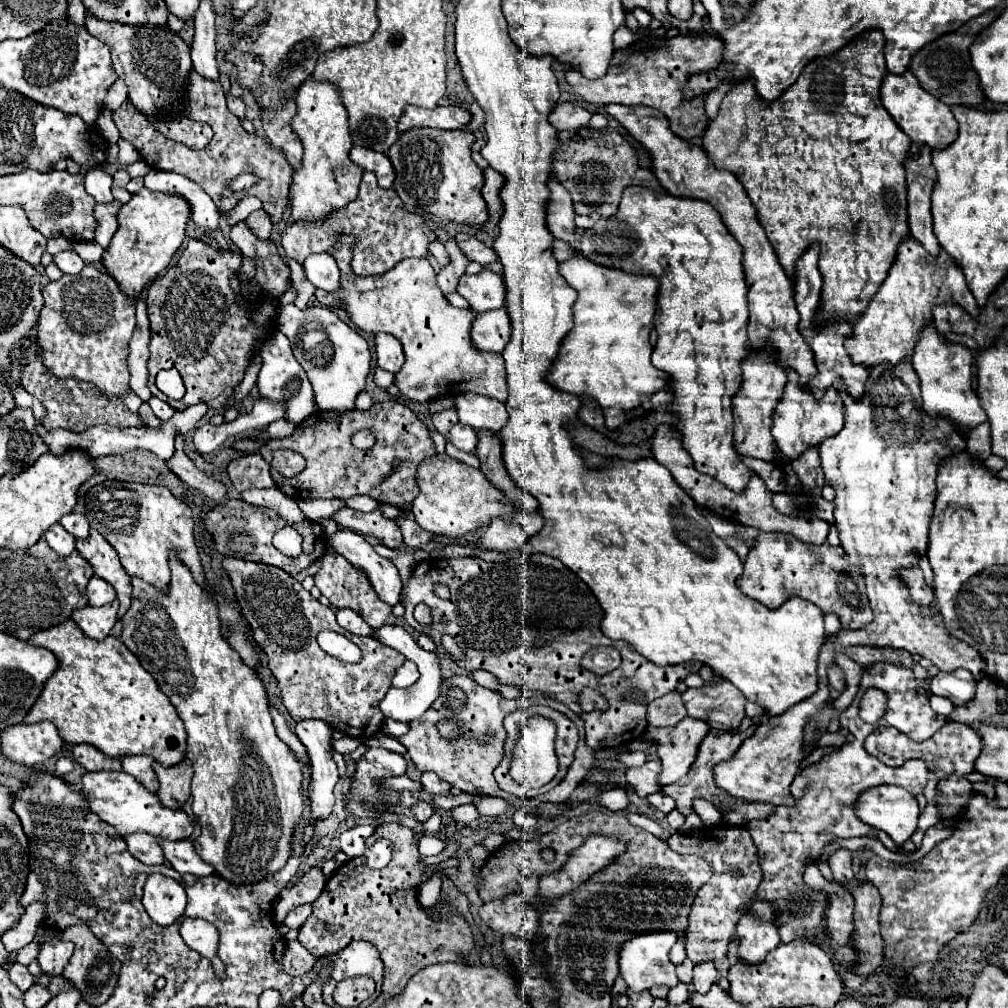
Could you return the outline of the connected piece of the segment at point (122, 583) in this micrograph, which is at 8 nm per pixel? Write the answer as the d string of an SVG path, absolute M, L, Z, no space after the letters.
M91 529L89 539L77 541L77 551L81 553L81 557L85 557L93 565L95 575L103 577L117 591L117 599L121 603L117 619L121 619L125 615L125 611L129 609L131 577L125 575L125 569L117 557L117 551L95 529Z

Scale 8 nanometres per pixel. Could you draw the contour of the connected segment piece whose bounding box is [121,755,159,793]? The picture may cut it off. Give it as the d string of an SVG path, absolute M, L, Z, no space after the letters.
M131 755L131 757L123 757L121 763L123 763L123 771L125 773L133 775L151 793L157 791L159 781L157 781L157 775L153 773L153 763L155 763L153 757L147 757L147 755Z

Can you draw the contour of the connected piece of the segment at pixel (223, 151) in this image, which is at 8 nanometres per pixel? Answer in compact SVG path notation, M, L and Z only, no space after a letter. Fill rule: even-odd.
M195 71L189 75L187 83L187 99L185 99L187 115L195 121L205 121L213 129L213 141L203 151L193 151L181 143L175 143L167 139L161 131L153 127L149 119L145 119L143 113L133 109L131 103L123 103L119 111L113 113L113 121L121 131L121 137L137 147L137 151L143 155L143 159L157 169L175 171L185 175L187 179L195 181L205 189L205 193L211 195L219 211L233 209L245 195L255 195L263 201L263 209L273 217L273 221L281 221L283 213L289 207L289 187L293 183L293 167L285 161L283 153L271 145L259 135L251 135L243 129L239 117L235 117L225 103L225 93L221 89L221 83L207 81L199 77ZM241 173L252 173L258 176L259 183L245 191L231 191L229 183L233 177L239 177Z

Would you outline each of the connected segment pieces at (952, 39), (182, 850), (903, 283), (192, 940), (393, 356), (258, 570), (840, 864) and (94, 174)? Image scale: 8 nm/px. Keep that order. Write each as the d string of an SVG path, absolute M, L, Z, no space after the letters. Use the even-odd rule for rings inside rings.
M1007 3L999 5L997 9L991 9L989 13L983 13L971 21L967 21L965 25L961 25L957 31L953 33L945 33L941 37L937 37L937 41L931 41L929 45L921 47L911 63L909 63L909 71L919 79L921 87L929 93L933 93L935 97L939 97L943 103L953 105L953 103L961 103L961 105L969 105L969 107L977 107L983 103L983 91L979 87L979 77L975 73L975 69L971 67L971 59L969 59L969 47L975 39L975 35L987 27L1005 7Z
M155 837L155 841L161 845L165 859L173 865L173 869L177 869L181 875L183 873L193 873L197 877L205 877L211 875L215 869L205 863L191 845L191 839L183 839L183 841L165 841L161 837Z
M911 235L903 237L897 249L897 257L871 299L869 307L855 319L853 323L853 335L845 339L845 349L851 355L853 363L861 365L879 365L883 361L889 361L893 365L899 363L901 357L909 357L911 349L915 347L917 333L923 329L929 321L933 321L931 307L945 301L959 303L969 315L977 317L977 301L973 293L967 287L965 275L957 263L953 263L953 257L945 253L945 249L939 251L937 257L933 257L919 241L915 241Z
M185 919L181 923L181 937L191 949L195 949L201 955L205 955L207 959L211 959L219 979L225 977L225 967L215 955L217 953L217 941L219 941L219 933L217 933L215 925L211 925L205 919Z
M377 333L375 335L375 351L377 351L377 365L385 371L397 373L405 361L403 347L401 343L387 333Z
M235 557L225 559L223 567L233 581L245 619L253 627L253 639L269 657L269 669L279 683L283 705L291 717L295 721L311 717L323 719L333 729L355 739L373 737L385 721L379 711L381 697L389 691L391 679L397 667L403 665L405 657L401 657L395 649L381 645L375 637L359 637L339 627L335 611L313 599L295 577L279 567ZM323 629L337 631L357 643L363 651L361 663L343 663L327 655L317 645L317 633Z
M837 849L829 857L829 867L833 871L833 879L837 879L839 883L851 881L853 879L853 871L851 871L851 851Z
M91 169L85 173L85 189L101 205L115 201L113 193L111 193L111 183L113 183L113 177L99 171L99 169Z

